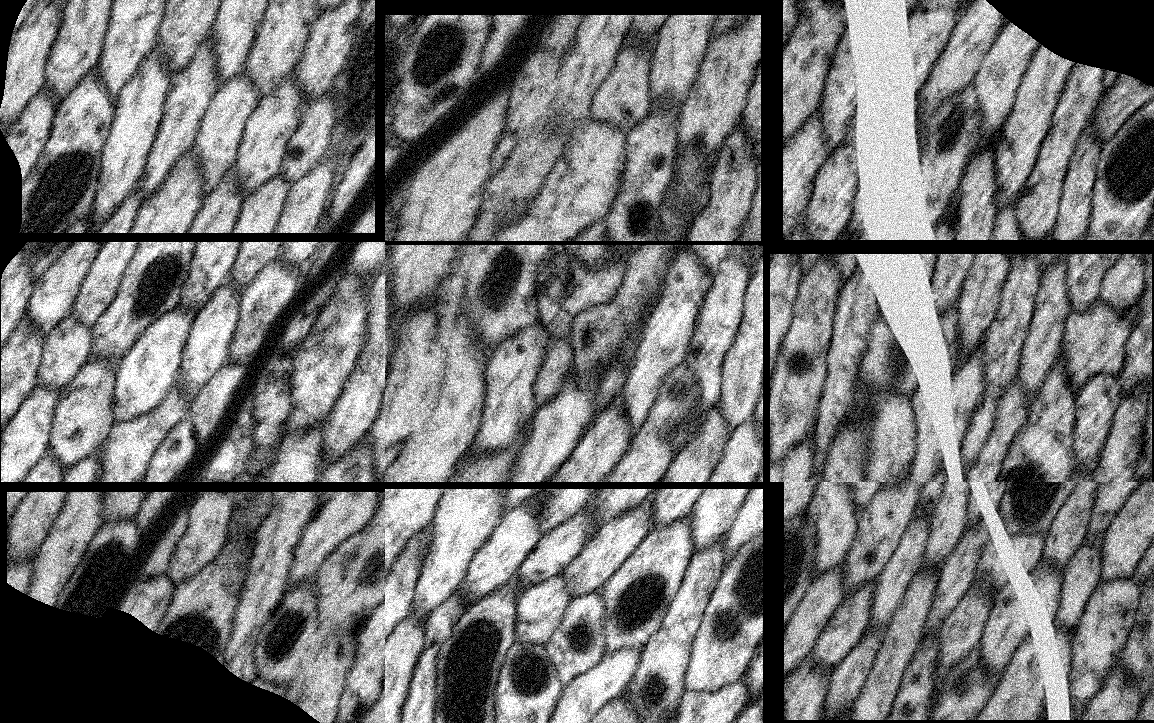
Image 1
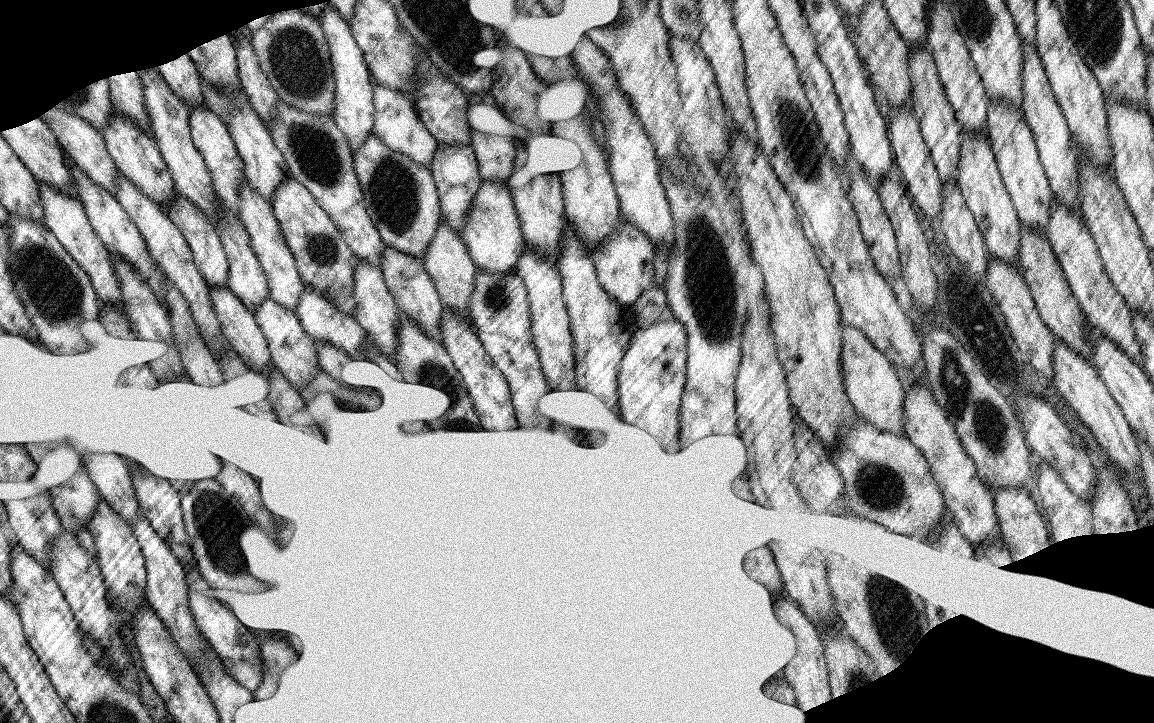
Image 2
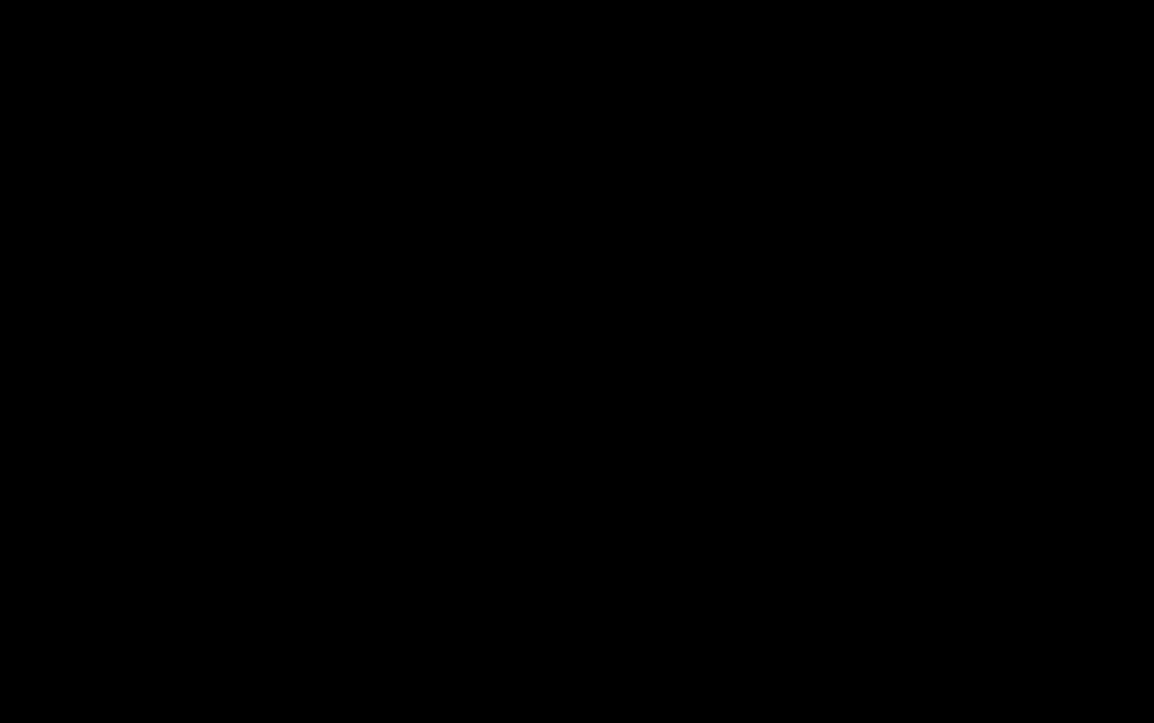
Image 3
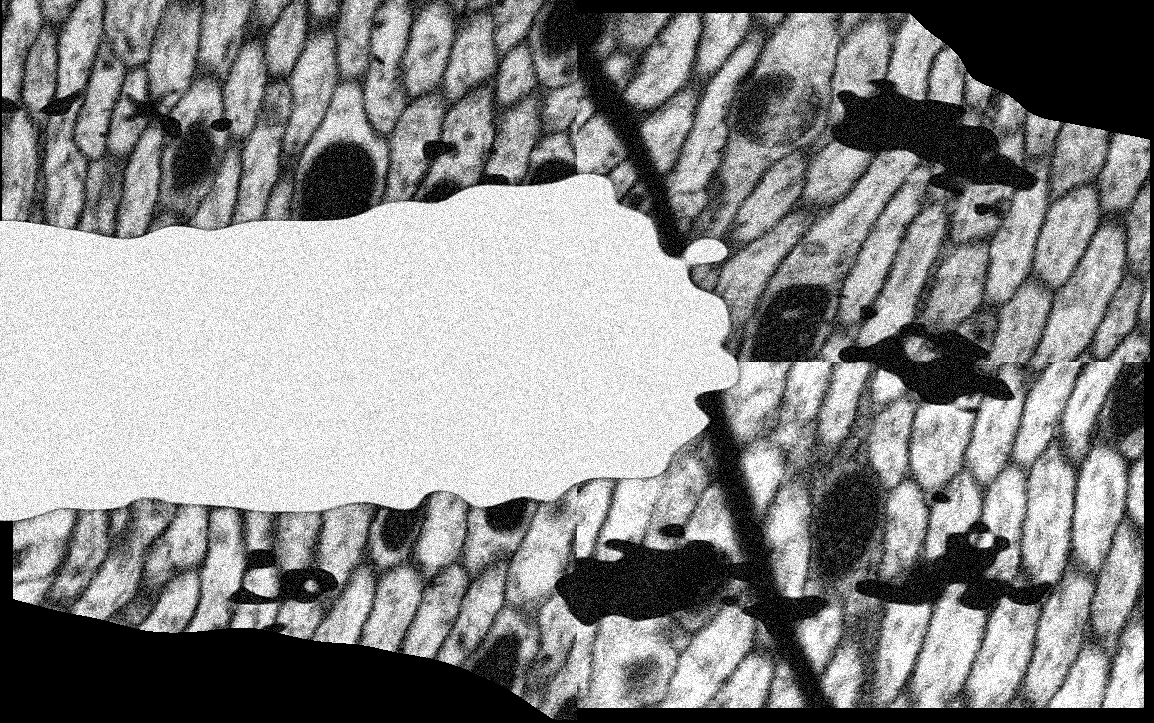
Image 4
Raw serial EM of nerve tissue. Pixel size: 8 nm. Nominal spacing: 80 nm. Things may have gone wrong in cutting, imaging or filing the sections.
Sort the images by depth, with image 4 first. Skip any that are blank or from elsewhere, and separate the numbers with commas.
4, 2, 1

